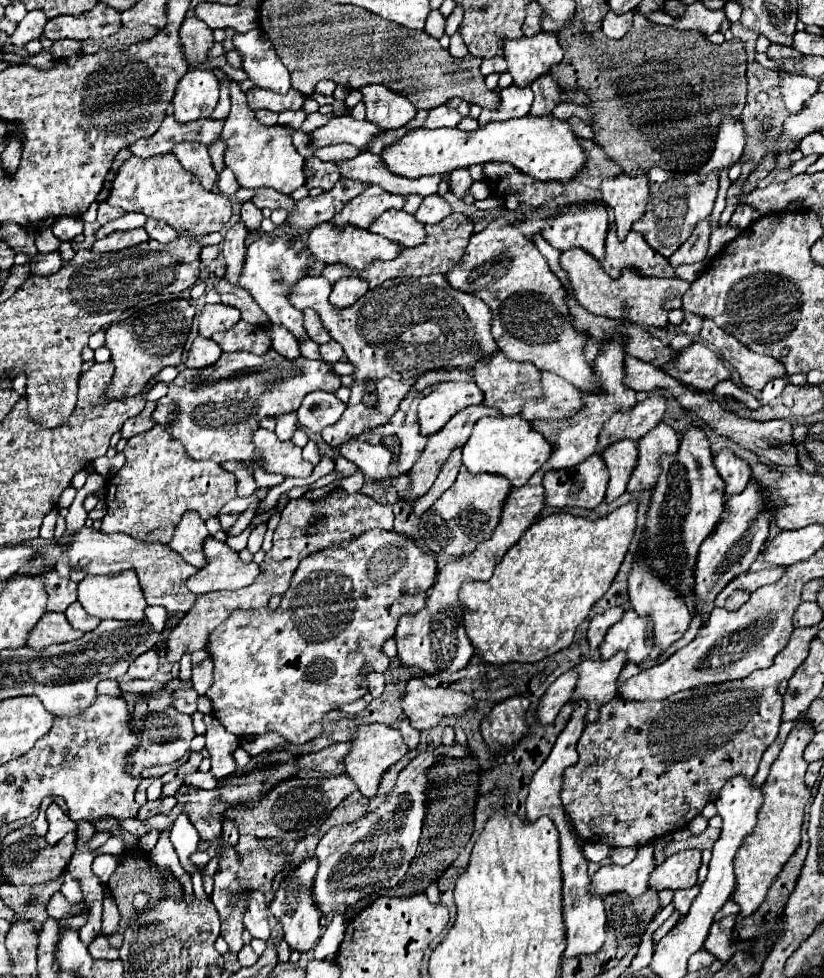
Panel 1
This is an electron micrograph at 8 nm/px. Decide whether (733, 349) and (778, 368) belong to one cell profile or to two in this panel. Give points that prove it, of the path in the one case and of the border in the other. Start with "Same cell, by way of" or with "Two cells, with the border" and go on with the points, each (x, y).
Same cell, by way of (754, 359)

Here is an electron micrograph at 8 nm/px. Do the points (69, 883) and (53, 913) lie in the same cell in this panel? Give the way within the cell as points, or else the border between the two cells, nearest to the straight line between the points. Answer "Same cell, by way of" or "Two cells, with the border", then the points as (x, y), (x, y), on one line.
Two cells, with the border (60, 892), (62, 892), (62, 895), (64, 895), (64, 897), (73, 904), (78, 904), (79, 902), (85, 900)

